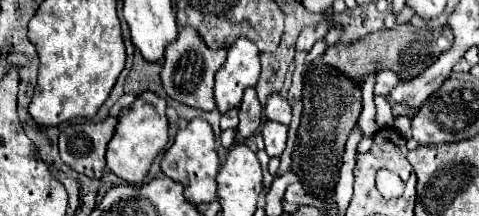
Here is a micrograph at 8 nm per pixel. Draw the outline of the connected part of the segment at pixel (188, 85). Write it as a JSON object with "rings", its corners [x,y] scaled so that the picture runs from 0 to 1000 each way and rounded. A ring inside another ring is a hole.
{"rings":[[[376,130],[367,194],[351,204],[342,231],[342,296],[334,333],[338,398],[347,435],[388,491],[418,500],[418,509],[447,509],[447,343],[472,278],[472,231],[434,231],[409,139]]]}

